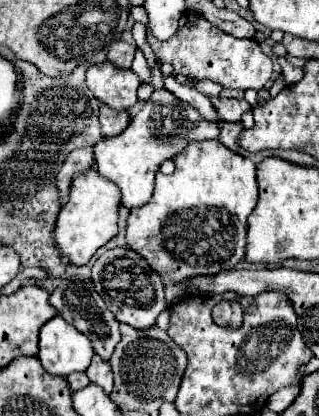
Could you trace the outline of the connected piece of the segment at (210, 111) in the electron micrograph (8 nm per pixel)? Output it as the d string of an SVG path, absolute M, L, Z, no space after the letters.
M167 76L167 78L165 78L165 88L167 88L171 94L175 94L179 100L187 102L189 106L193 106L193 108L195 108L195 110L197 110L205 120L215 122L215 124L221 122L219 112L215 110L215 106L211 104L211 100L209 100L207 96L203 96L201 92L197 92L195 88L177 82L175 76Z

